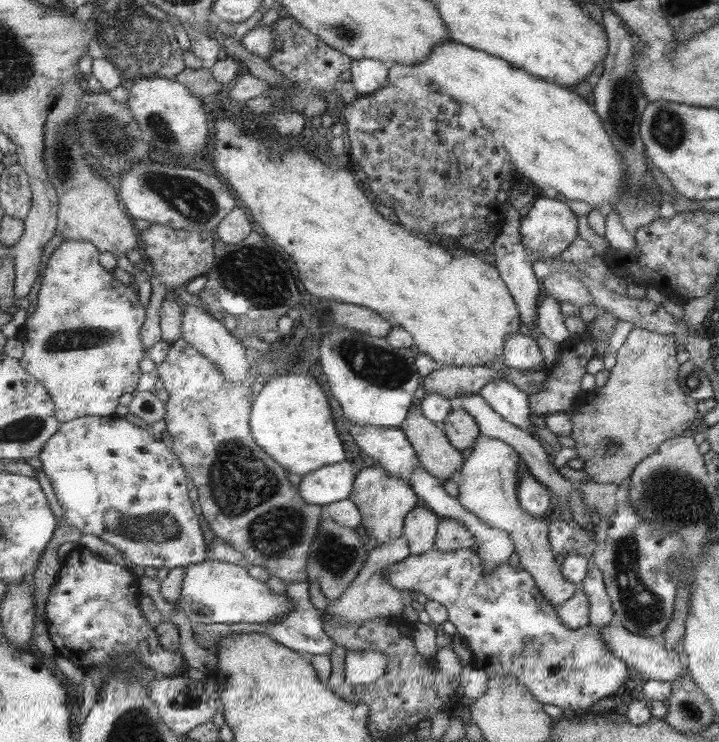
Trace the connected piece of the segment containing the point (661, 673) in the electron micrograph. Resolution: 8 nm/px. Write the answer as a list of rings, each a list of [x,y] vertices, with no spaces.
[[[617,623],[598,628],[617,658],[622,659],[629,667],[635,668],[643,676],[642,680],[657,680],[660,682],[674,682],[689,673],[688,664],[683,664],[674,651],[668,651],[664,645],[664,636],[637,636]]]

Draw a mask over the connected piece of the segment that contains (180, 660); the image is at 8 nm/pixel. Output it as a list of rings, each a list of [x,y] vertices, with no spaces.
[[[76,549],[71,550],[49,599],[47,622],[59,654],[73,661],[80,668],[88,666],[88,670],[92,670],[92,666],[96,668],[98,664],[106,664],[116,656],[125,654],[136,656],[136,660],[141,665],[144,664],[145,667],[154,669],[164,676],[174,674],[180,664],[185,669],[186,663],[182,650],[168,651],[164,648],[163,644],[159,643],[159,635],[143,615],[139,602],[141,597],[139,578],[134,576],[127,567],[106,561],[104,557],[90,549],[82,552],[82,559],[79,559],[79,556]]]

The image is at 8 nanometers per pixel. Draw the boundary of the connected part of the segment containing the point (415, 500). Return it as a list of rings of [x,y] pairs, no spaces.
[[[378,463],[364,467],[355,474],[353,491],[349,499],[360,509],[362,515],[360,529],[366,540],[376,545],[404,536],[405,518],[421,502],[408,480],[391,475]]]

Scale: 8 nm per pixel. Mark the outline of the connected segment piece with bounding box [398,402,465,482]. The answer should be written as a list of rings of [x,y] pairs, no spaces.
[[[416,402],[407,420],[398,426],[419,458],[419,464],[441,482],[457,477],[465,463],[462,451],[451,445],[447,433],[432,422]]]

